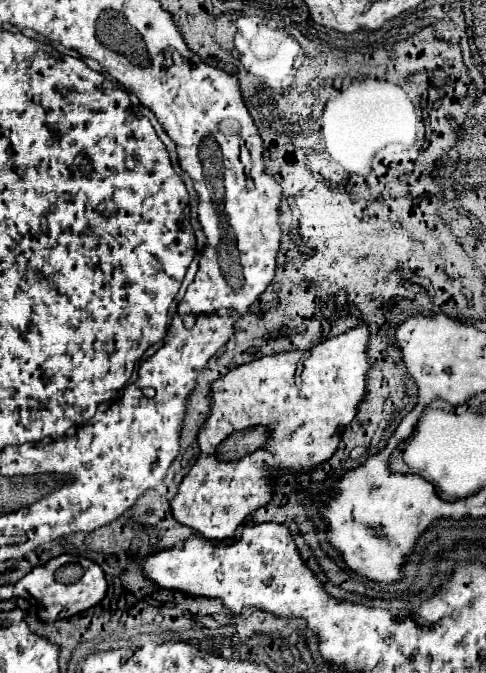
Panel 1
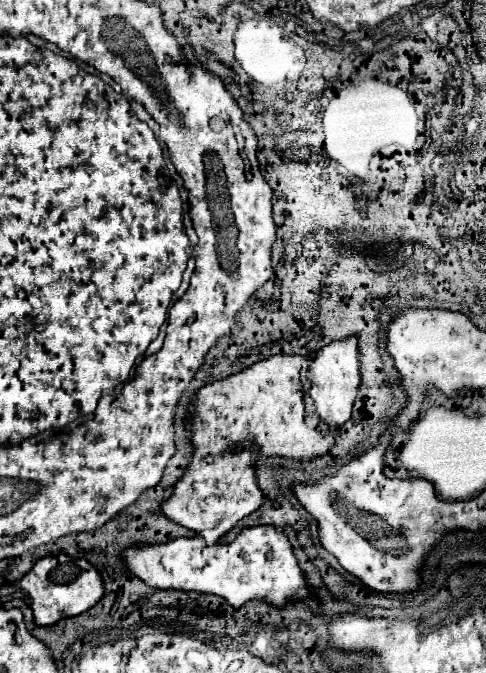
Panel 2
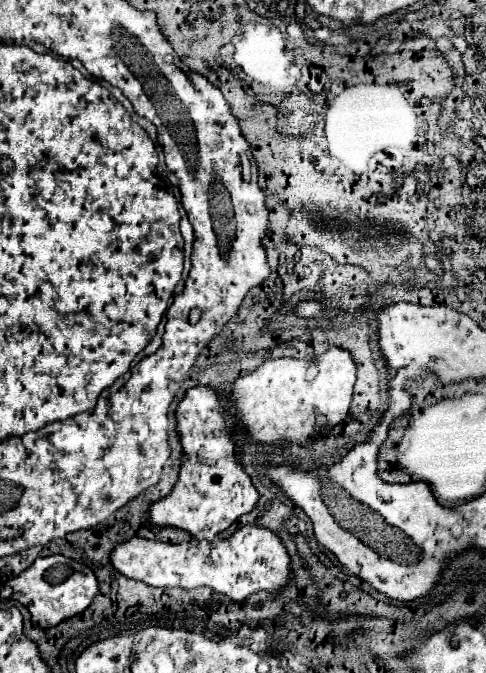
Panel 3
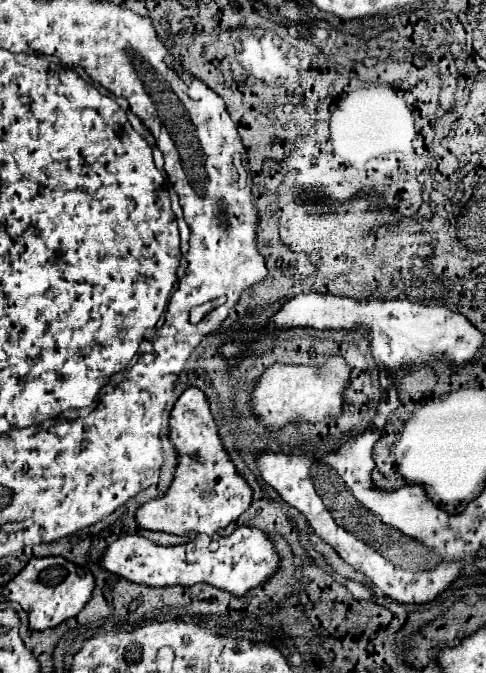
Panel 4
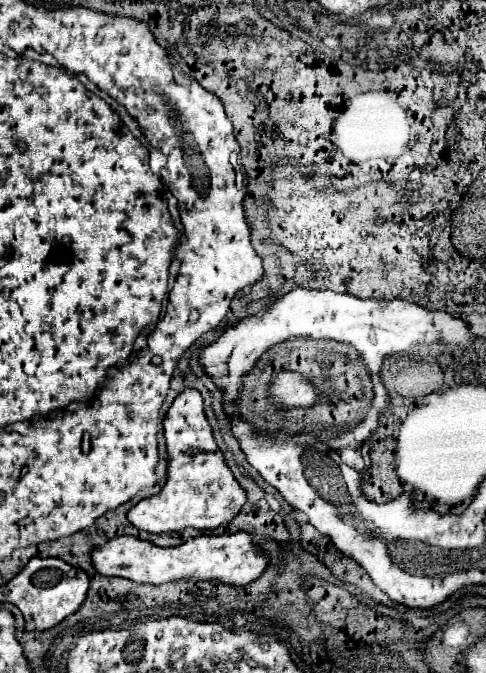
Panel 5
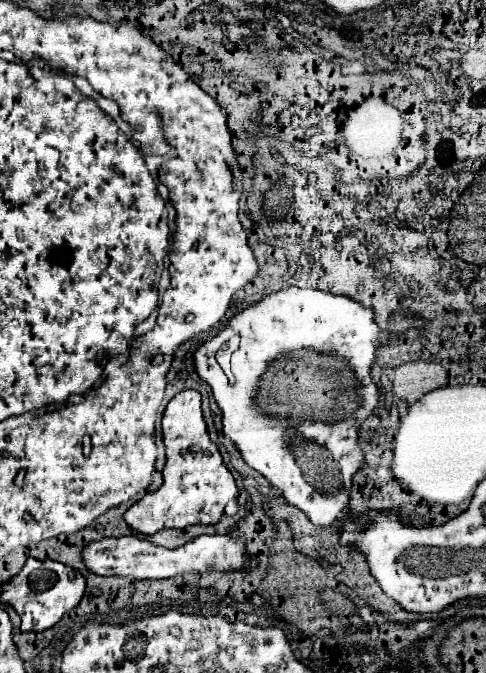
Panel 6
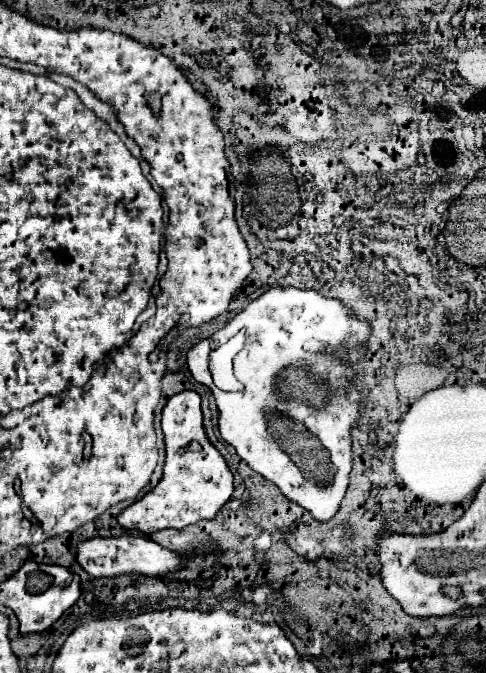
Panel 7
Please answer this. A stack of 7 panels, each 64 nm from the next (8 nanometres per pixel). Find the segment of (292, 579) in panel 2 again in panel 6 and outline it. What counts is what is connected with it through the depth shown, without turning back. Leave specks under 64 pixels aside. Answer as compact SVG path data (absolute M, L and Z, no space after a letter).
M120 536L120 538L94 540L86 544L82 550L82 560L86 568L98 576L130 576L144 580L144 578L172 578L176 574L192 570L204 572L210 566L218 570L230 570L230 568L240 570L246 564L248 556L244 544L230 536L198 536L196 540L174 550L156 546L150 540L142 540L136 536Z

